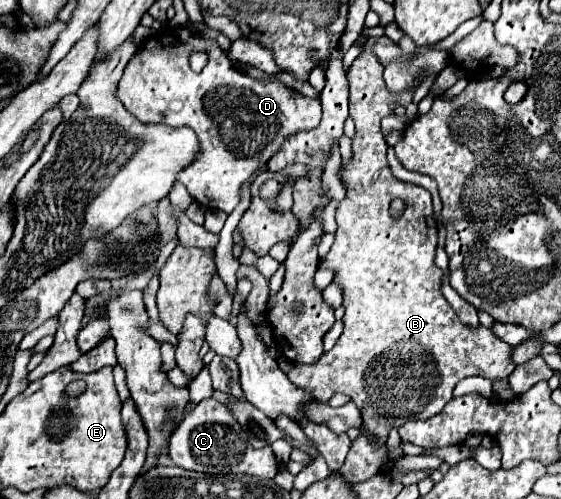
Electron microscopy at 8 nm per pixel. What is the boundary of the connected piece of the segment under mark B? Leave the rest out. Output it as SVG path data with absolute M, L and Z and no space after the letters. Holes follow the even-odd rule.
M363 52L349 68L349 84L351 84L349 114L351 114L351 118L355 120L353 160L351 160L349 164L341 166L341 172L339 172L339 178L341 178L341 180L345 182L345 186L347 186L347 194L345 194L345 198L341 200L341 204L337 206L337 224L339 224L339 228L337 228L337 232L335 232L335 242L333 242L329 254L327 254L319 264L319 266L323 266L323 268L331 268L331 270L337 270L337 272L339 272L339 274L335 276L335 282L343 288L343 294L345 294L345 300L343 300L343 306L345 306L345 310L347 310L345 316L343 316L345 330L343 330L341 338L337 340L337 344L333 346L333 350L325 352L319 362L315 362L313 366L297 366L297 364L295 364L293 370L287 374L289 380L291 380L295 386L301 386L303 390L313 392L315 400L319 400L319 402L327 402L335 392L343 392L343 394L351 396L353 402L357 404L357 408L361 410L361 414L363 414L363 432L361 432L359 438L353 442L353 446L351 446L351 450L349 450L349 454L347 454L347 462L343 464L343 470L341 470L341 476L343 476L347 482L365 482L365 480L369 480L371 476L383 472L383 468L387 466L387 464L385 464L385 462L387 462L387 454L383 452L383 448L375 450L373 444L371 444L371 440L381 440L381 442L385 442L391 428L399 428L399 426L403 426L403 424L409 422L409 420L427 420L427 418L433 418L435 414L439 414L439 412L443 410L443 406L453 398L453 388L455 388L455 384L457 384L459 380L463 380L463 378L467 378L467 376L481 376L481 378L489 378L489 380L501 380L501 378L507 378L507 376L515 370L515 362L511 360L511 356L513 356L513 346L507 344L507 342L503 342L501 338L497 338L497 336L495 336L491 330L487 330L485 326L477 326L477 328L463 326L463 322L459 320L459 316L453 312L453 308L447 304L447 300L445 300L443 294L441 294L441 276L443 276L443 272L441 272L441 268L437 268L435 262L433 262L433 258L435 258L435 248L437 248L437 222L435 222L435 216L433 216L431 194L429 194L425 188L421 188L421 186L401 182L401 180L397 180L397 178L391 174L389 164L387 164L387 158L385 158L387 144L385 144L385 138L383 138L383 132L381 132L381 118L385 118L387 114L393 114L393 108L395 108L397 104L403 104L403 106L411 104L415 90L413 90L413 86L411 86L409 90L405 90L405 92L401 92L401 94L389 92L389 90L385 88L383 69L383 65L379 64L379 60L377 60L371 52ZM395 198L399 198L399 200L405 202L405 212L403 212L399 218L393 218L393 216L389 214L389 206L391 206L391 202L393 202Z

